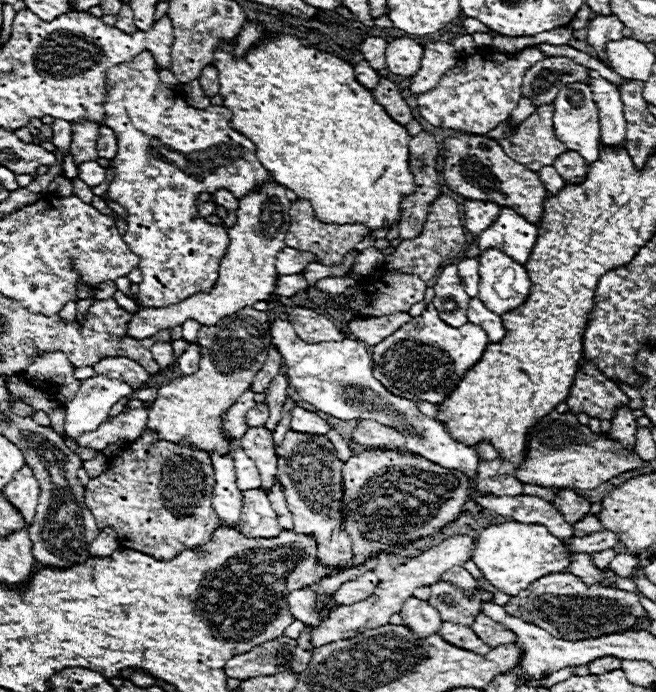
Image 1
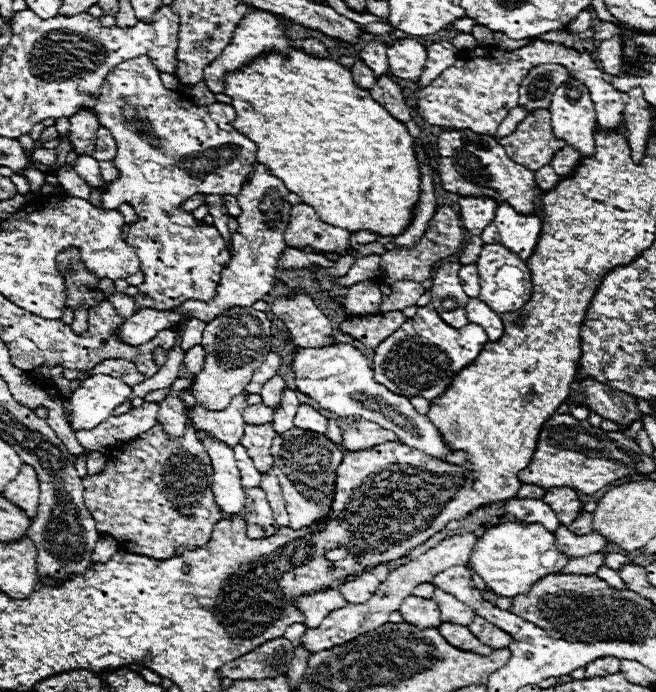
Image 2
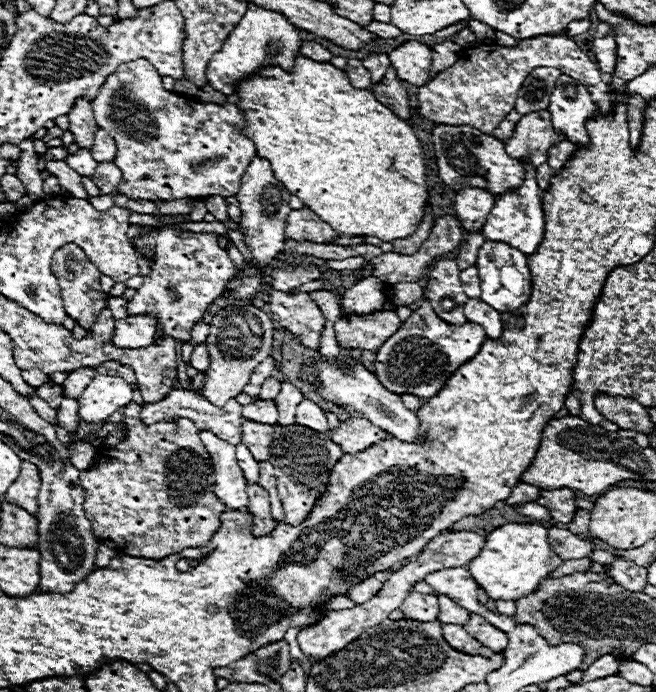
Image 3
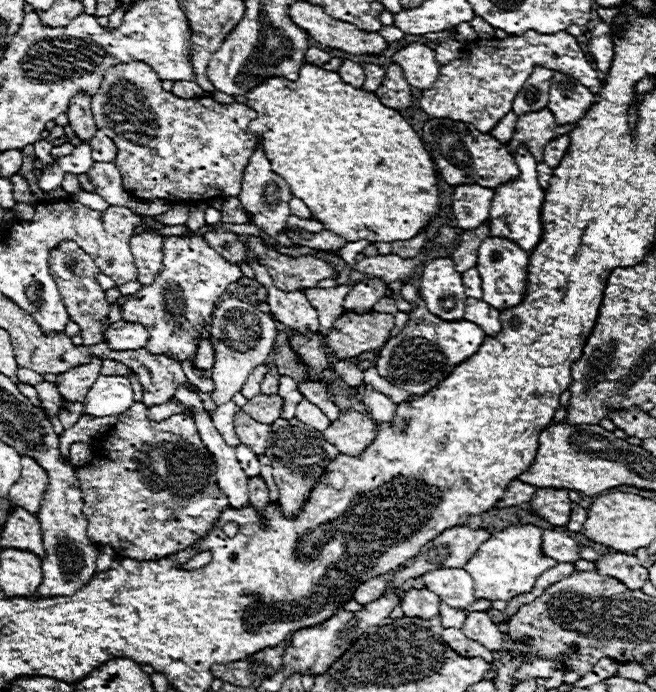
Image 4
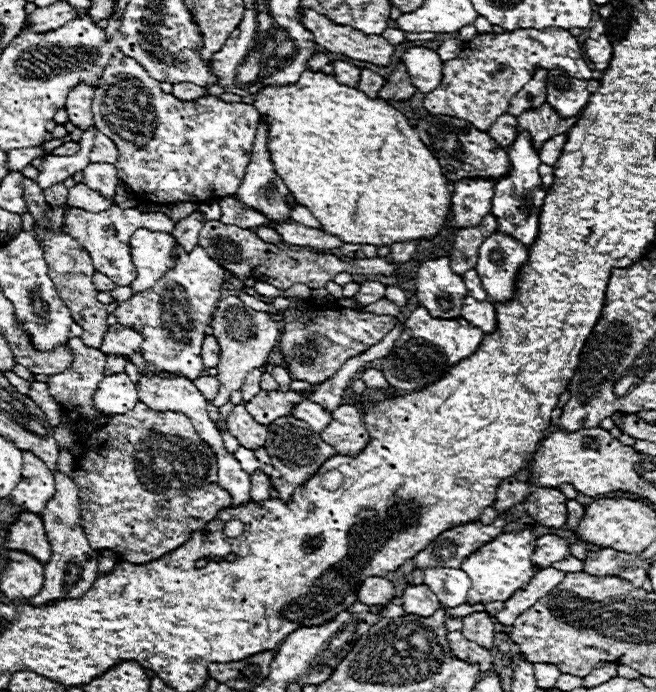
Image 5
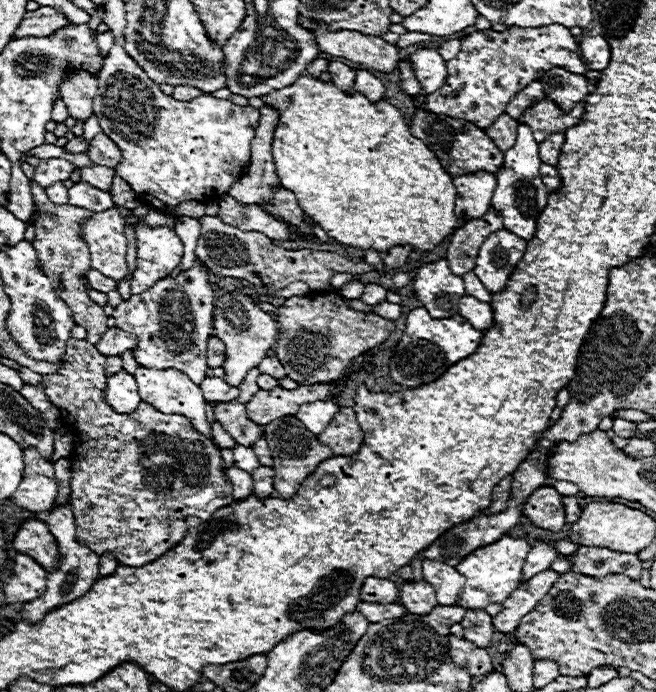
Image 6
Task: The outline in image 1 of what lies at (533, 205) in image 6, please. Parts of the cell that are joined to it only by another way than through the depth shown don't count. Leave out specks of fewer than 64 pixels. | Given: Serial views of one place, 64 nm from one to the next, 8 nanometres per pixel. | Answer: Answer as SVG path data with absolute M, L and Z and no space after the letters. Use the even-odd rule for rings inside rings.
M502 208L498 220L478 236L480 252L500 248L518 264L526 264L538 238L538 226L524 220L510 208Z

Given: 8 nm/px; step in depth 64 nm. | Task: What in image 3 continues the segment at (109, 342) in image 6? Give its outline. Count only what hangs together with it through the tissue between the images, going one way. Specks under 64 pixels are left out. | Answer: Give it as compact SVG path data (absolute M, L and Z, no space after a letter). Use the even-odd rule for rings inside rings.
M138 314L118 320L112 342L120 348L142 348L150 346L156 336L156 320L152 314Z

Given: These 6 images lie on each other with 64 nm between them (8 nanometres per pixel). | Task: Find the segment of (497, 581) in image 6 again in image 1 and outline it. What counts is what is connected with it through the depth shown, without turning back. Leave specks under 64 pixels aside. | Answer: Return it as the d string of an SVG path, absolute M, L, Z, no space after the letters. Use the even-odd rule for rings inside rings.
M510 520L510 522L494 524L482 530L472 550L472 560L476 562L480 572L486 576L486 580L492 582L492 586L506 592L508 596L516 596L528 584L532 584L534 580L546 574L566 572L570 564L570 554L566 552L566 546L548 532L546 526Z

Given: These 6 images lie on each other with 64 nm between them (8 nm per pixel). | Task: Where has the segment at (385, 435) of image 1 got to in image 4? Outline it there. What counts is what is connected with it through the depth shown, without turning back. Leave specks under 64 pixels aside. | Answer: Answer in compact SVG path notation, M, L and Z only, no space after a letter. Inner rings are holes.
M350 410L340 414L338 420L322 434L342 454L358 456L366 446L370 446L376 440L378 426L366 414L358 414Z

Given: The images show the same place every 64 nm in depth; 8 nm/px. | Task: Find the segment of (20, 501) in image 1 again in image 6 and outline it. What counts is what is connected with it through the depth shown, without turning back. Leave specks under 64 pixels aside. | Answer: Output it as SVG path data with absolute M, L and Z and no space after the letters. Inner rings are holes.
M26 448L24 456L24 478L10 500L24 510L46 512L58 496L58 480L54 476L54 468L34 448Z

